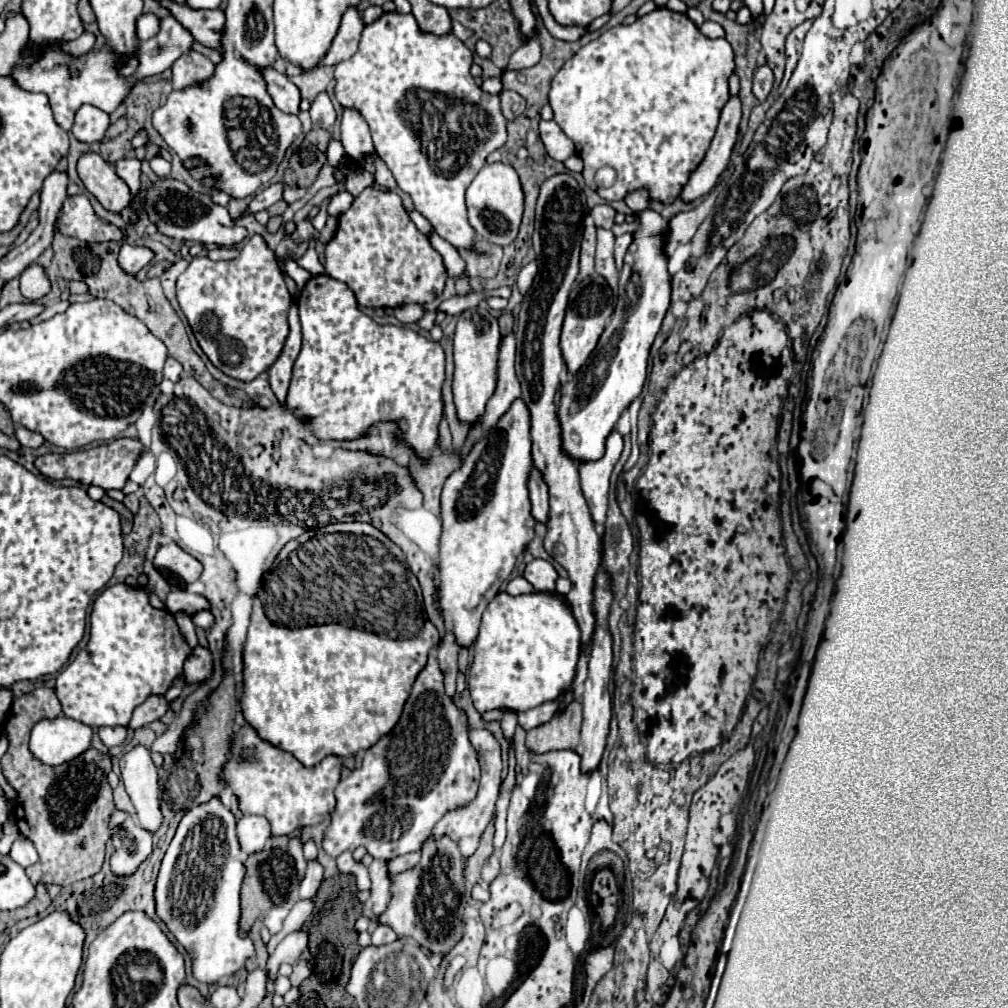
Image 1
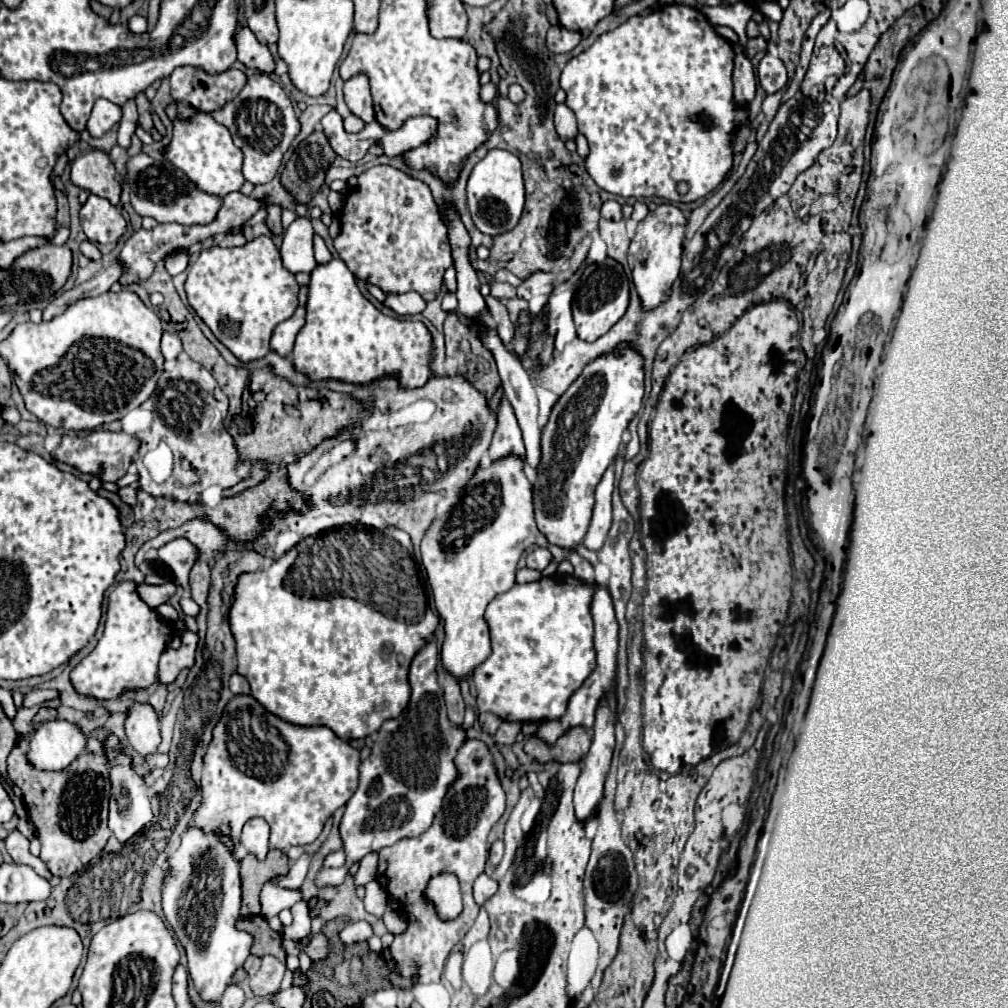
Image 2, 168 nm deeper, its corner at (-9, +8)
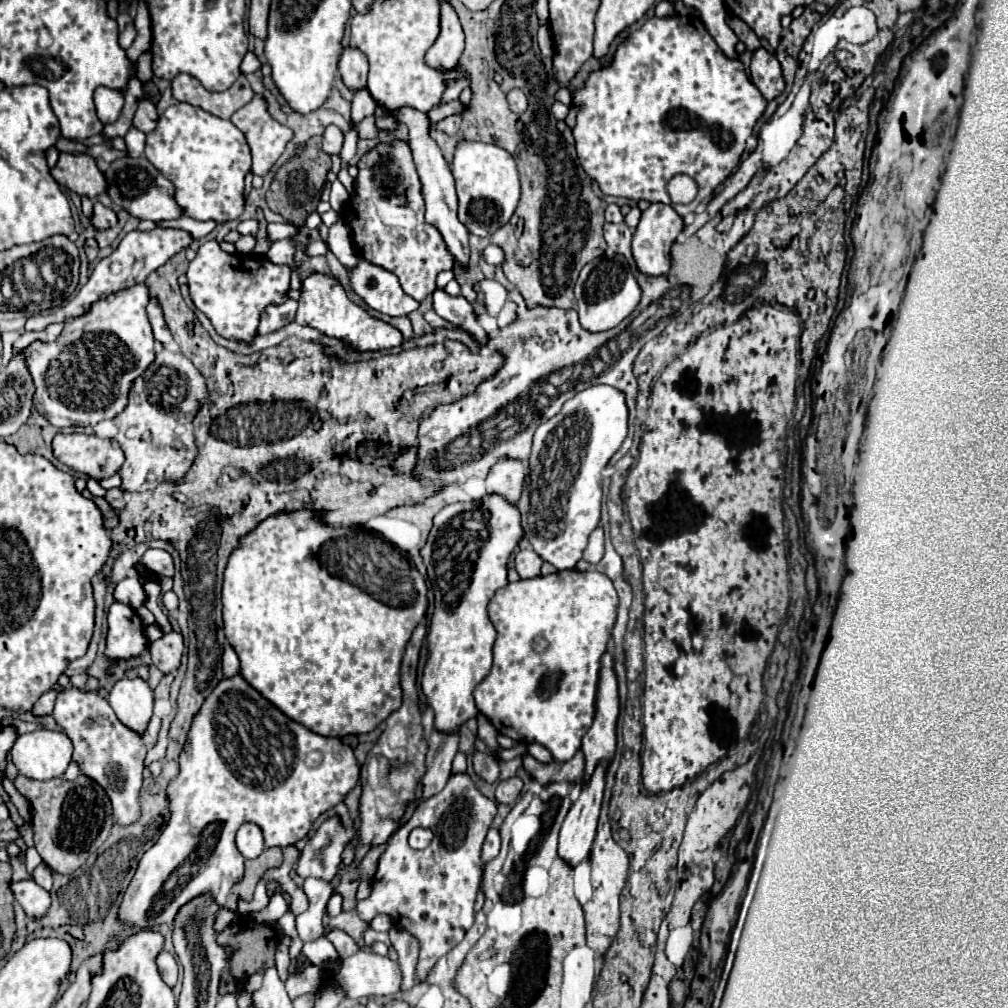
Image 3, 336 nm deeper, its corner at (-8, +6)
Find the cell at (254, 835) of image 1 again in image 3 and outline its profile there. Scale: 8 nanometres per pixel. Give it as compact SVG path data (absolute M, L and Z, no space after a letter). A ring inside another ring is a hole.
M252 822L242 824L236 834L236 846L244 858L258 858L264 850L264 836L262 836L260 826Z

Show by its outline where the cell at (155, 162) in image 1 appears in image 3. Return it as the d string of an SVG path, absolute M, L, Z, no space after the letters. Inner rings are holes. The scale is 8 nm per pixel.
M142 100L138 104L136 116L134 116L134 126L138 130L142 130L144 134L148 134L148 132L152 132L156 128L156 124L158 124L158 114L156 114L154 104L148 102L148 100Z

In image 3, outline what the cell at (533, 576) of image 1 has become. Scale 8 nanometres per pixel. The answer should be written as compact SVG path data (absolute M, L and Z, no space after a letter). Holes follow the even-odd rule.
M520 550L516 554L516 570L520 574L520 578L536 578L540 576L540 566L542 566L542 558L532 550Z

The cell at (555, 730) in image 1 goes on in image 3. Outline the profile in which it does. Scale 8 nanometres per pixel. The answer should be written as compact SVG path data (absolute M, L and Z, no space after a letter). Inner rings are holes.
M578 750L568 762L552 760L548 764L538 762L530 754L524 754L524 768L542 786L548 782L580 782L584 776L584 754Z

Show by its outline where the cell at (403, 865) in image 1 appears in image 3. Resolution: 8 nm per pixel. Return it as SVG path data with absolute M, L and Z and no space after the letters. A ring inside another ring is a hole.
M468 772L450 774L444 790L440 794L434 794L432 798L422 800L418 808L414 810L412 818L392 836L390 844L386 846L386 850L382 852L378 860L378 870L372 878L372 894L366 900L358 902L356 906L358 916L364 922L370 922L376 914L388 914L394 926L408 930L418 940L420 954L418 954L418 964L416 964L416 980L414 980L416 984L428 982L428 976L434 964L444 954L448 954L456 944L460 944L464 934L474 924L474 914L476 914L474 900L476 900L476 892L480 888L482 874L484 874L484 862L480 858L480 850L482 850L482 842L490 830L494 816L496 816L496 802L476 788L476 782ZM416 826L428 828L434 834L430 846L424 850L414 850L408 846L408 834Z

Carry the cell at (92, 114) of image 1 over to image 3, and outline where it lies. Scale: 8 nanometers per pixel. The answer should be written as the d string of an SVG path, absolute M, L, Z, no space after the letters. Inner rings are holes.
M98 88L94 92L94 104L96 104L96 112L102 124L112 124L118 120L122 106L124 106L124 98L120 92L110 90L110 88Z

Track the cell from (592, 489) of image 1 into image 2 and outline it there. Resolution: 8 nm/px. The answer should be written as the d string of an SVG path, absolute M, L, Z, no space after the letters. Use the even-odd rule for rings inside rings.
M613 466L607 468L607 472L603 474L603 478L595 490L593 520L591 520L585 540L583 540L583 546L589 550L599 552L603 548L603 542L611 528L611 494L613 494Z

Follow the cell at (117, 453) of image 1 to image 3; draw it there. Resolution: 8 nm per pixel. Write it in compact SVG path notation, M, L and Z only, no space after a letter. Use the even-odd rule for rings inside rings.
M58 434L52 450L62 464L96 480L114 476L124 464L124 452L112 440L100 440L94 434Z

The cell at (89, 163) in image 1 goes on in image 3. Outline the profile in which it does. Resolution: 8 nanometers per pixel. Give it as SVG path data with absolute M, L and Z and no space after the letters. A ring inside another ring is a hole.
M60 154L52 176L60 186L66 184L72 192L88 196L90 200L106 194L108 190L106 178L90 154Z

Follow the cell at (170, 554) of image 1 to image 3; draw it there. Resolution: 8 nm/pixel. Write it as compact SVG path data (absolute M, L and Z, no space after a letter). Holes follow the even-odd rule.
M148 550L144 554L144 564L146 564L146 568L150 568L160 578L164 578L164 576L172 578L174 576L174 558L166 550Z

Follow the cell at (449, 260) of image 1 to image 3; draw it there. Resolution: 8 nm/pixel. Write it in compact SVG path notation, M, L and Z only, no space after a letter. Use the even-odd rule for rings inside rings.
M486 246L484 252L482 252L482 256L484 256L484 260L488 264L494 264L494 266L498 266L504 260L504 252L498 246Z

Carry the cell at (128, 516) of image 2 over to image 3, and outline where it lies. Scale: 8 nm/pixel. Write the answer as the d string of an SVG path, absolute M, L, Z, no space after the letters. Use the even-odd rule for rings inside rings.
M84 490L82 492L86 498L92 498L98 506L100 506L100 510L102 510L102 514L104 514L104 526L108 528L108 530L112 530L112 528L116 528L118 526L118 512L104 500L104 498L98 498L98 496L92 496L88 490Z

